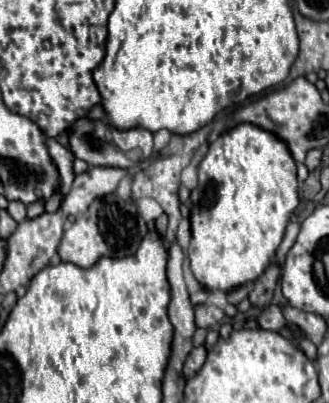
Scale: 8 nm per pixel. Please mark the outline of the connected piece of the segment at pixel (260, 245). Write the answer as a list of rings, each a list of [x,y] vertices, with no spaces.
[[[238,125],[238,129],[224,131],[208,147],[206,157],[198,165],[198,185],[190,193],[192,239],[188,247],[188,259],[196,281],[208,291],[224,293],[256,281],[274,259],[278,245],[284,239],[290,215],[298,203],[296,163],[282,141],[274,141],[270,133],[254,129],[254,125]]]

